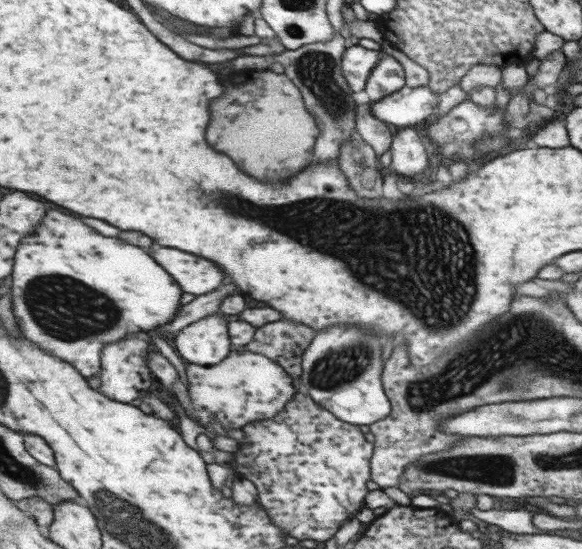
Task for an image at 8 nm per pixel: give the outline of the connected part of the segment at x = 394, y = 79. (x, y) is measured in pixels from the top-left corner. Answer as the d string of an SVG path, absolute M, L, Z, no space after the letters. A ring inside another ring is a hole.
M380 51L380 59L365 82L365 92L370 102L384 99L386 95L400 91L402 86L404 75L400 63L384 51Z

